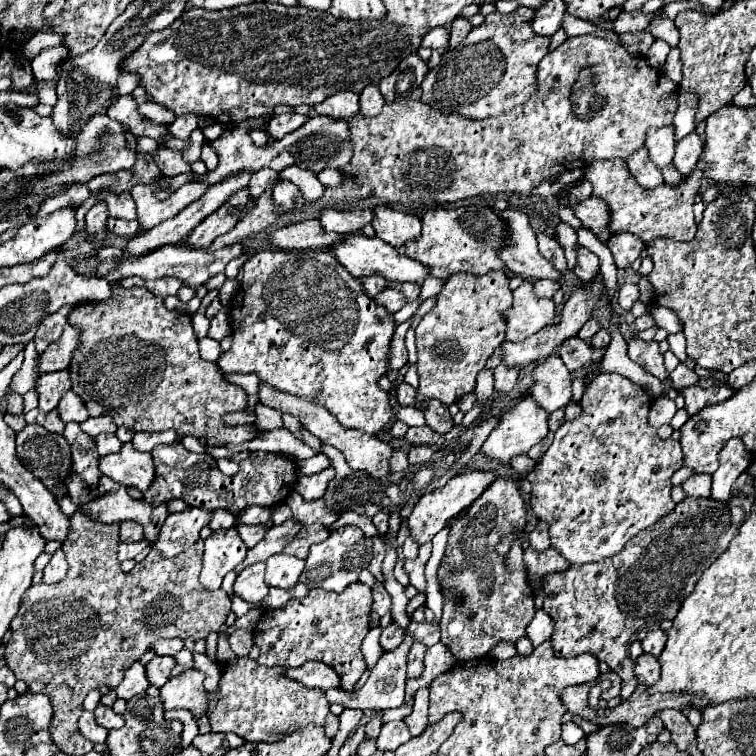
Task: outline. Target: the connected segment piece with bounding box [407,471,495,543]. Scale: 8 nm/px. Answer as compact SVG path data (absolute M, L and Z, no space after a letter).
M469 471L469 473L461 473L453 479L449 479L449 483L435 491L435 493L425 493L417 505L413 507L411 515L407 517L407 529L409 529L409 537L417 543L427 543L433 539L435 533L439 533L447 521L455 515L459 515L463 509L467 509L467 505L471 505L491 483L493 483L493 473L485 473L485 471Z

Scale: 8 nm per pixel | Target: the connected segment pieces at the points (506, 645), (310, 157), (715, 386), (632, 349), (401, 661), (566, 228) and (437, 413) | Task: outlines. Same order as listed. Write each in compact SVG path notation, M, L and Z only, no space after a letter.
M503 641L490 651L490 655L498 660L507 660L516 655L516 648L512 643Z
M309 117L305 125L301 125L297 131L285 135L281 141L273 141L265 147L255 147L248 131L253 126L259 126L263 122L262 119L249 119L233 127L227 129L217 141L207 141L211 143L211 147L215 147L217 155L219 155L219 164L214 171L209 171L201 176L196 176L193 173L180 174L173 177L169 187L166 190L158 191L157 198L160 200L167 199L181 185L191 181L201 181L209 186L219 183L221 179L225 179L227 175L233 175L241 169L249 169L249 171L259 171L263 167L271 167L275 171L281 171L289 165L301 165L303 169L311 169L315 173L319 173L325 165L341 169L345 163L349 163L351 159L351 145L349 145L349 127L347 121L341 119L333 119L333 117Z
M699 379L697 385L691 385L689 389L683 389L681 395L685 397L685 409L689 415L697 413L705 405L715 405L733 395L733 389L729 389L721 381L713 379Z
M633 337L629 341L629 357L643 365L643 369L647 369L647 373L655 375L657 379L665 381L669 379L669 375L665 373L665 367L663 367L663 355L659 353L659 345L657 341L643 341L639 337Z
M405 637L405 641L391 653L383 653L379 663L375 665L375 669L371 671L369 679L365 681L365 685L359 689L359 691L343 691L343 689L329 689L325 693L327 701L329 703L341 703L343 707L349 707L349 709L393 709L393 707L399 707L403 705L405 701L405 659L407 659L407 651L413 643L413 637Z
M559 221L557 229L555 229L555 235L565 251L565 257L567 257L567 265L573 269L575 267L575 259L577 259L577 233L575 229L565 223L565 221Z
M435 399L427 401L427 409L423 409L425 421L431 429L435 429L437 433L447 433L453 427L453 419L449 415L449 409Z

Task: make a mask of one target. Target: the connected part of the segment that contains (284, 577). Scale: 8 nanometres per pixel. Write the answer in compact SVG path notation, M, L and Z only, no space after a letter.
M281 553L281 555L267 559L267 577L265 579L271 587L287 589L287 587L293 587L299 581L303 567L305 567L303 559Z

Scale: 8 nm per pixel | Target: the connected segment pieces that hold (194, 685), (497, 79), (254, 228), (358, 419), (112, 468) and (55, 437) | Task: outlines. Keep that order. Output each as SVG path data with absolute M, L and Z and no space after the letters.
M187 669L177 677L171 677L167 685L161 687L161 701L165 711L189 709L197 721L207 711L207 697L203 689L205 675L197 669Z
M517 7L513 13L503 15L503 13L489 13L485 21L479 27L473 27L471 33L465 37L465 41L449 49L441 63L433 69L429 69L427 77L423 79L421 85L421 101L425 105L431 105L433 109L439 109L441 113L459 113L467 119L487 119L495 117L499 113L509 113L515 105L523 105L529 101L531 93L535 91L535 71L543 55L547 55L549 39L539 37L531 29L531 17L535 15L533 9L529 7Z
M273 183L267 187L267 191L263 193L263 197L257 199L257 207L253 211L249 211L239 225L235 225L235 229L231 229L231 233L225 233L223 237L215 239L211 243L209 249L221 249L225 245L233 245L237 241L243 241L255 233L261 233L263 229L267 229L269 225L275 223L275 213L273 213L273 201L271 201L271 187Z
M261 251L255 253L251 259L245 261L243 269L243 281L237 289L237 293L231 299L231 317L233 317L233 345L229 351L223 351L217 365L223 373L257 373L261 381L267 381L267 385L275 385L275 389L285 391L285 393L295 393L297 397L311 397L319 405L323 405L337 421L347 427L347 429L359 429L369 435L377 435L385 425L391 421L391 407L389 407L389 397L387 391L381 391L377 387L377 379L387 373L387 353L389 353L389 343L391 335L395 331L395 321L393 315L387 313L381 305L375 305L371 297L363 293L361 281L351 277L339 261L335 261L331 251Z
M123 443L119 453L99 457L99 471L125 487L137 487L139 491L149 489L155 479L151 453L141 453L133 449L131 443Z
M27 425L21 433L17 433L17 457L21 465L31 471L39 481L43 481L43 485L57 499L67 493L67 483L71 477L71 449L61 433L51 433L41 425Z

